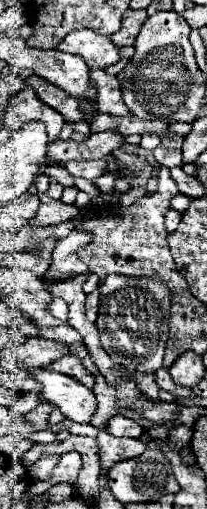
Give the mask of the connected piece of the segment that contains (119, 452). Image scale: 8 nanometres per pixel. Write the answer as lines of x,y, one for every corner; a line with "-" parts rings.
101,431
97,435
97,441
101,445
101,467
103,467
103,471
113,467
117,461
125,461
125,459
133,459
133,457
141,455
147,447
147,443
143,443
141,439
113,437
107,431

